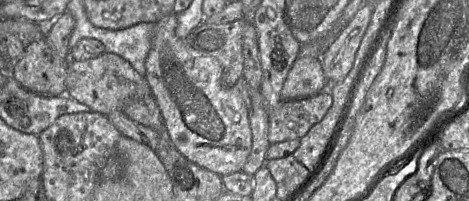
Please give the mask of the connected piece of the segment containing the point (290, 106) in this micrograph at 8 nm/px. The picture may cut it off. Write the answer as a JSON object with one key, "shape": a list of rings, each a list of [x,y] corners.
{"shape":[[[320,92],[309,98],[280,101],[270,113],[268,141],[275,144],[287,140],[301,139],[313,125],[320,122],[332,105],[329,93]]]}

